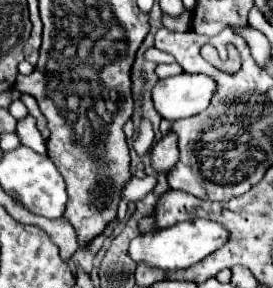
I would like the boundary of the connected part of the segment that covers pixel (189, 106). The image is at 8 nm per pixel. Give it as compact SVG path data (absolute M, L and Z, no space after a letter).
M179 74L157 80L153 88L153 104L161 118L177 120L203 112L215 92L215 82L203 74Z

